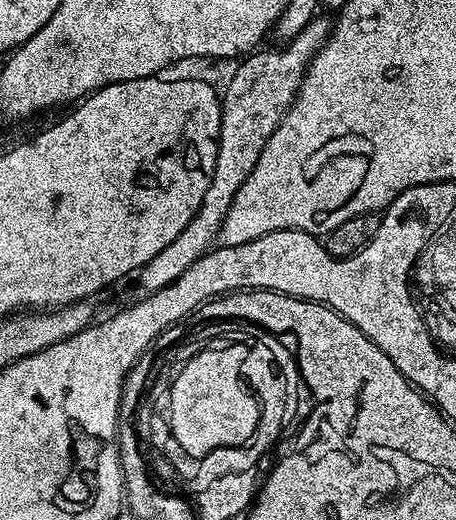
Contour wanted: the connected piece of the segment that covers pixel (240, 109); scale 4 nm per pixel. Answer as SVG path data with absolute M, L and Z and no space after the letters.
M330 18L327 19L311 19L309 25L297 33L297 37L282 44L280 51L259 49L248 54L238 64L240 67L232 73L227 88L221 91L221 133L217 145L217 165L213 165L209 189L205 189L205 197L193 221L189 221L189 225L185 225L180 235L168 247L161 249L153 261L139 268L137 280L140 296L152 295L159 289L165 289L165 285L173 285L173 281L177 281L177 277L181 277L181 273L193 265L193 261L216 246L221 225L233 205L233 197L237 197L237 189L241 189L241 185L245 185L245 177L253 173L261 157L261 149L265 149L265 141L273 137L285 113L293 105L303 78L307 75L311 58L326 45L331 35L333 23Z

